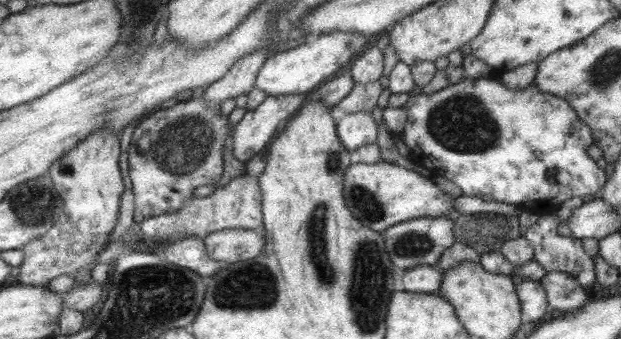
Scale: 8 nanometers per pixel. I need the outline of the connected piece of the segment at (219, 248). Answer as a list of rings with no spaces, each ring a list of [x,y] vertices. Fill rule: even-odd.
[[[248,229],[223,230],[209,234],[206,242],[207,253],[211,252],[214,259],[229,265],[239,261],[255,260],[263,255],[267,247],[267,234],[265,230],[263,232]]]

